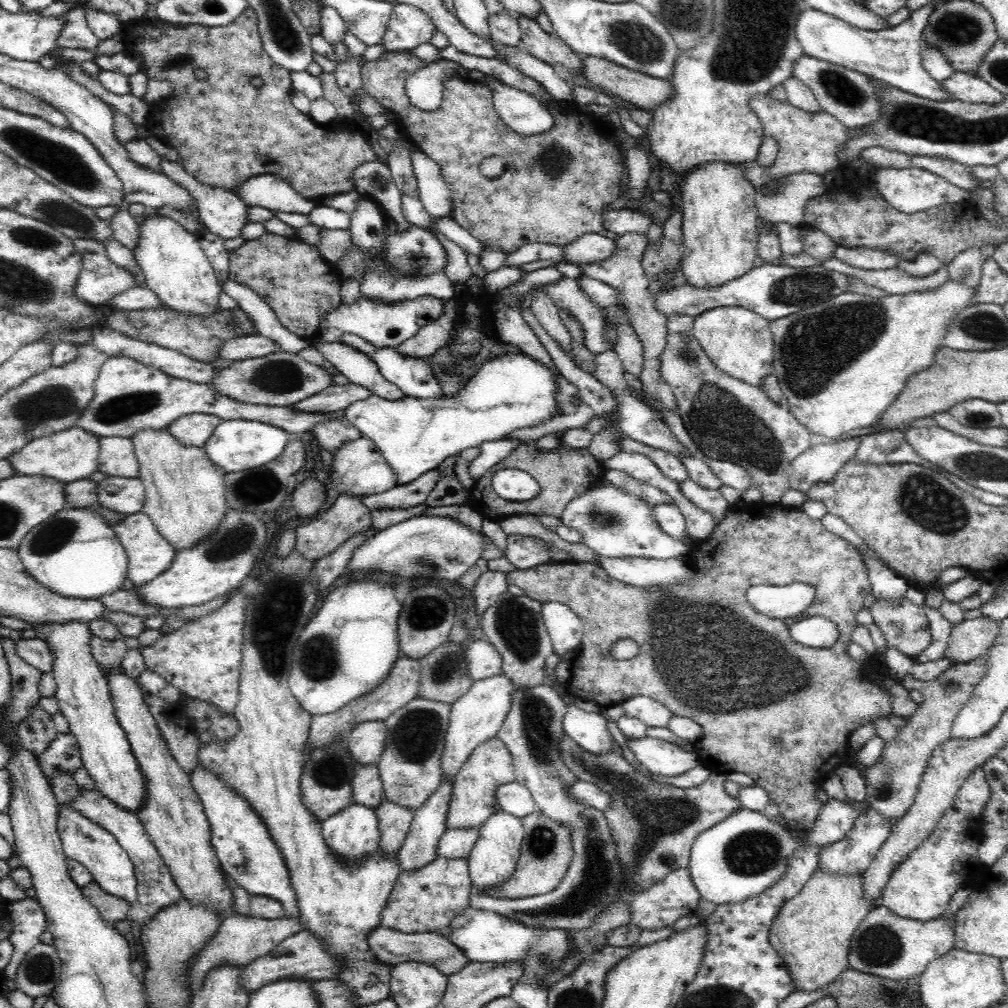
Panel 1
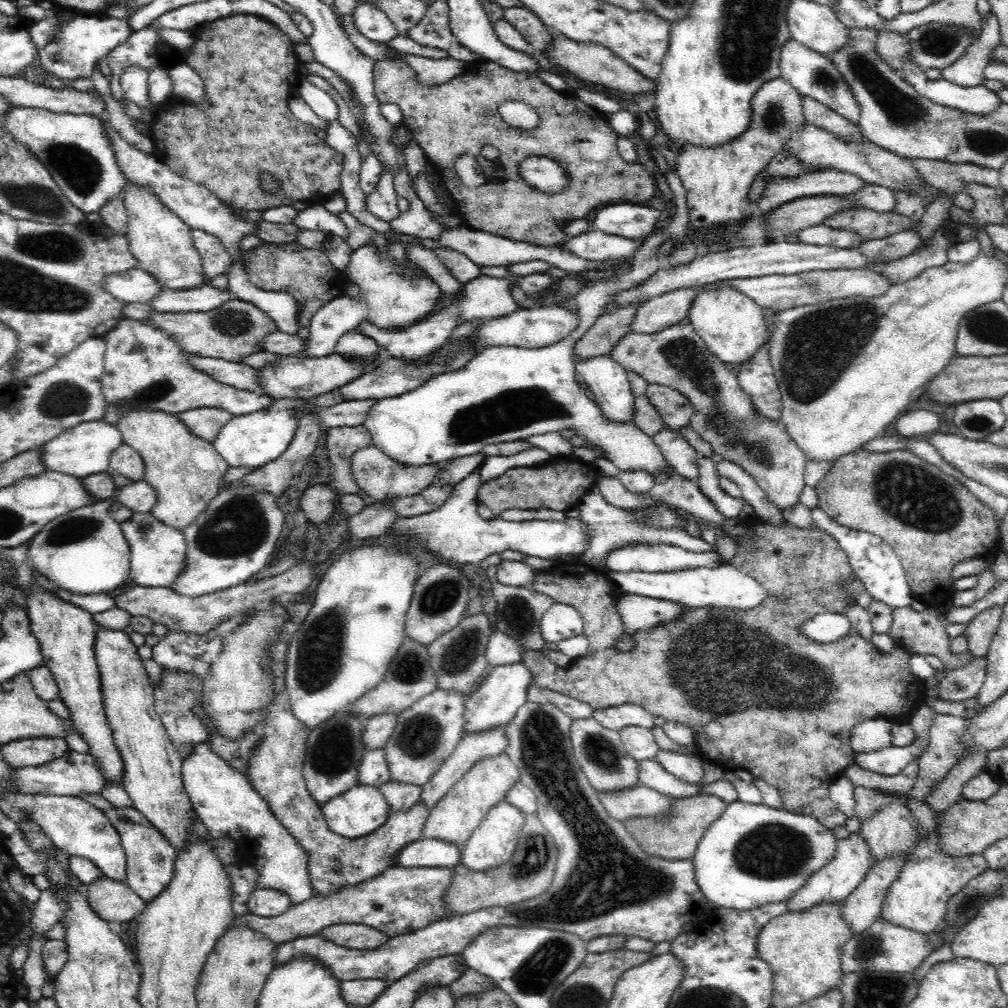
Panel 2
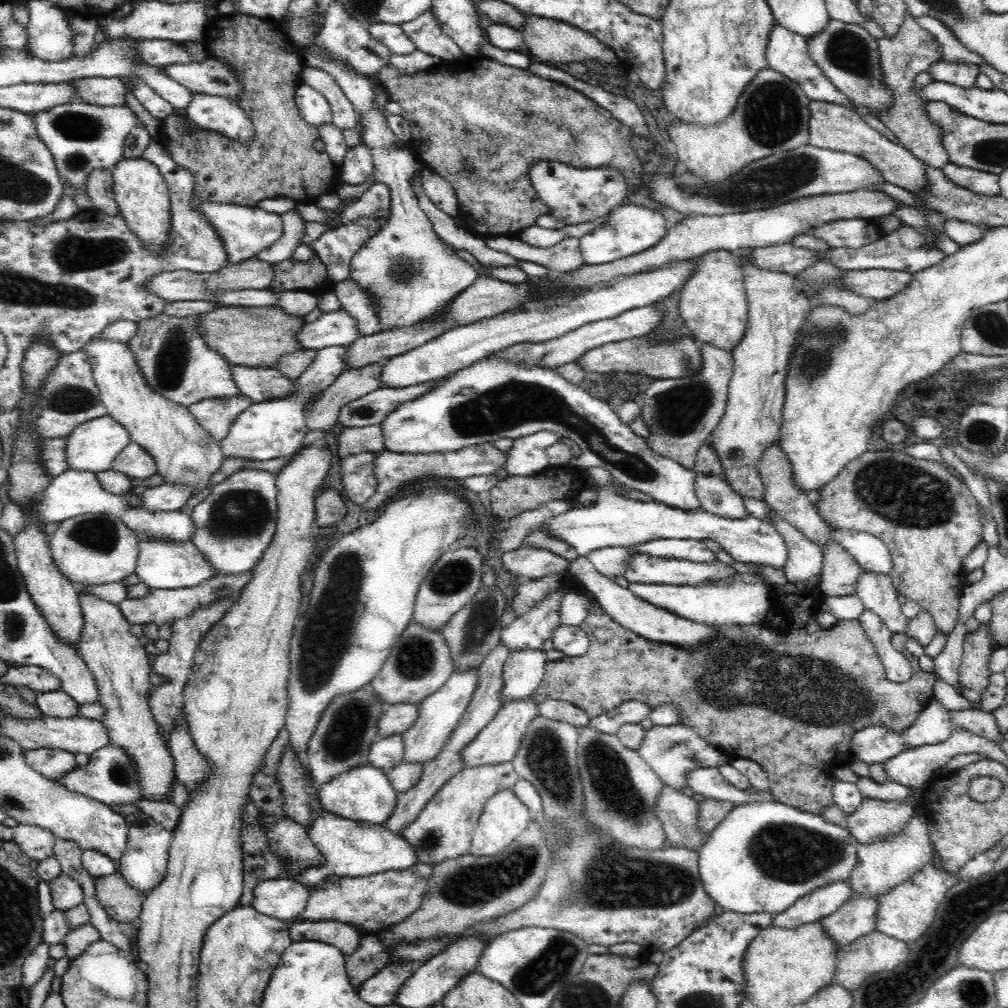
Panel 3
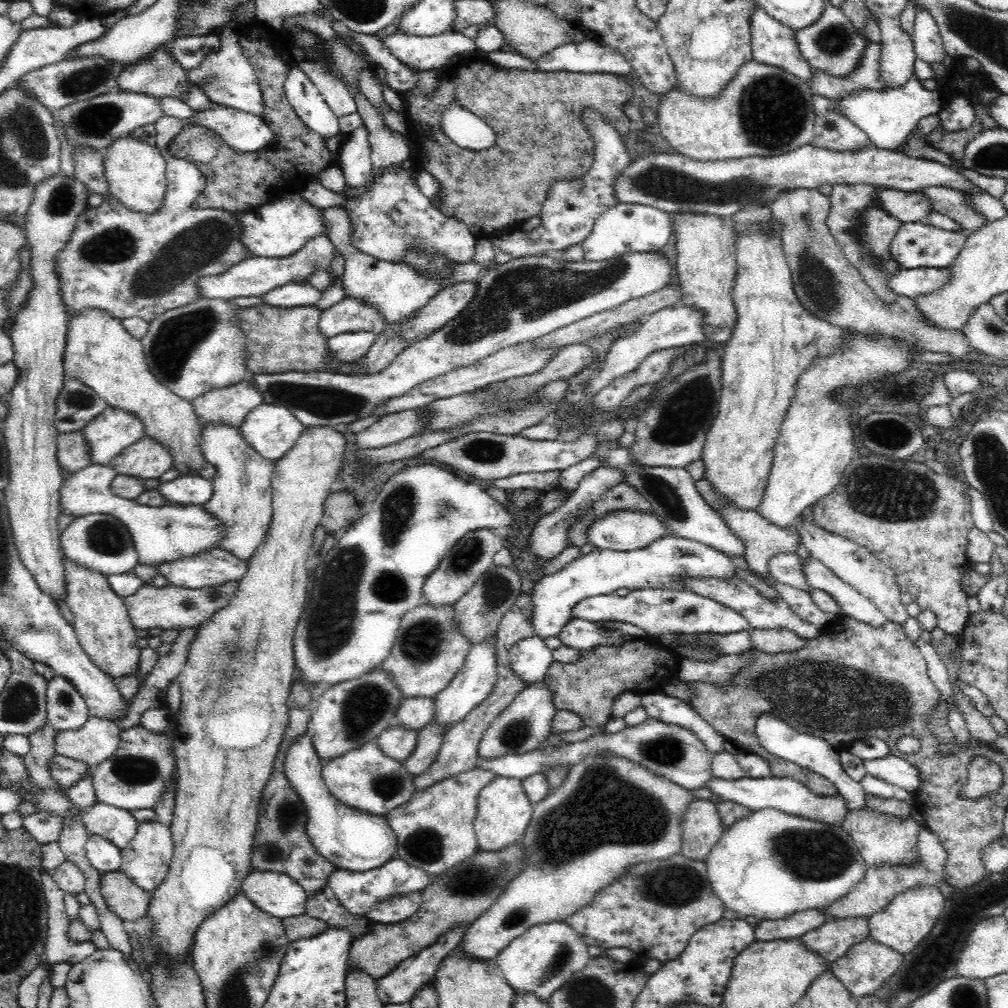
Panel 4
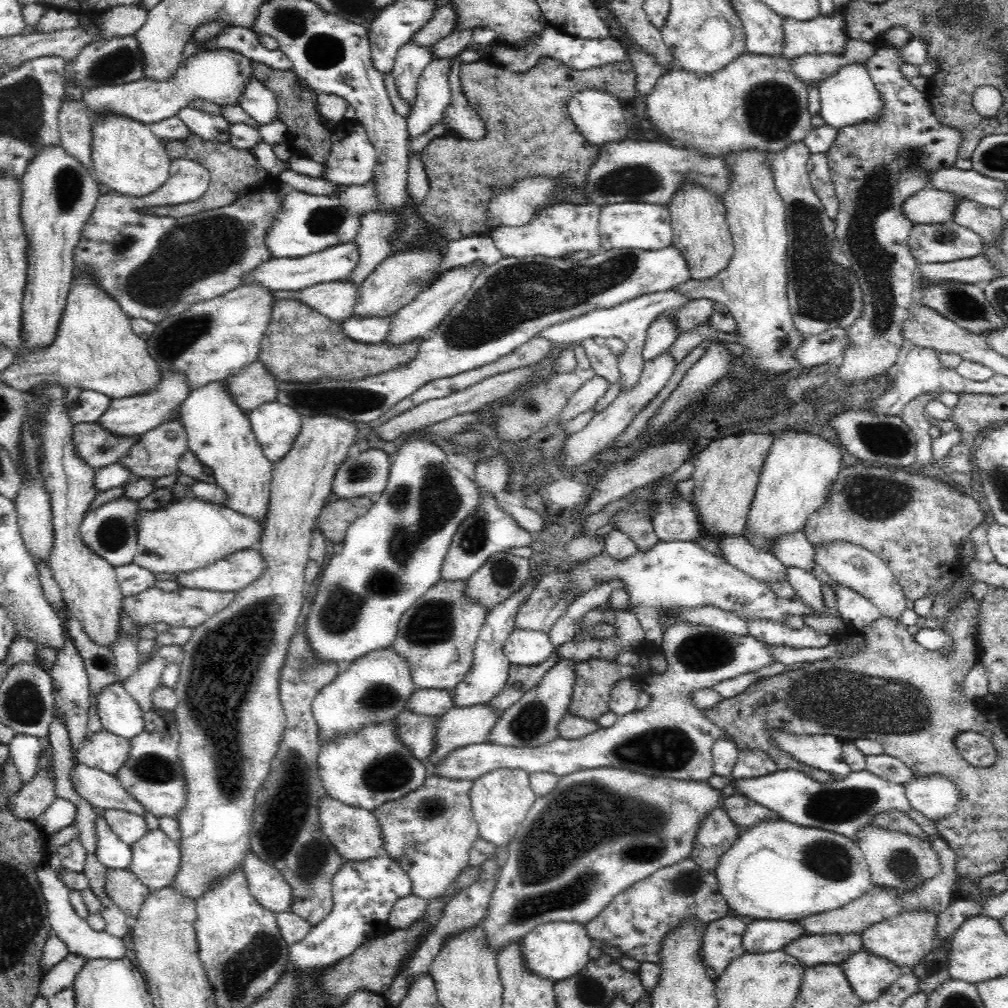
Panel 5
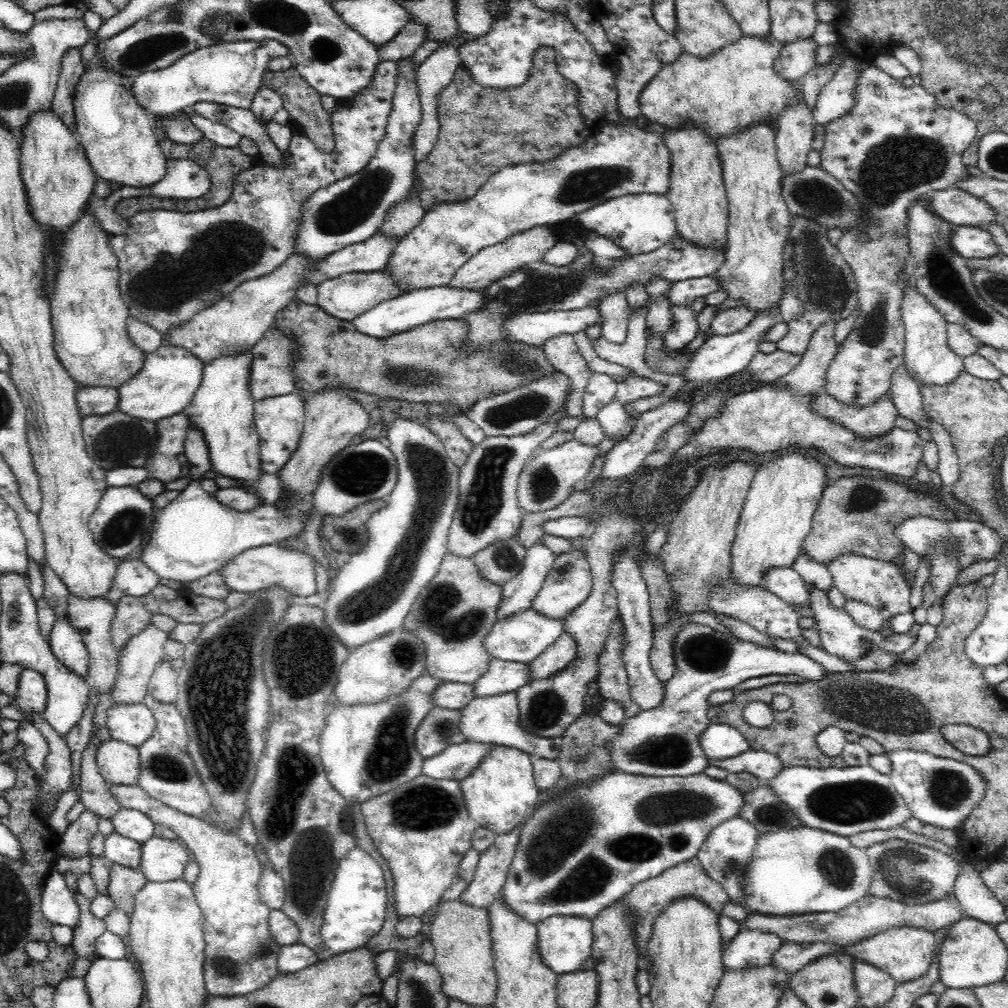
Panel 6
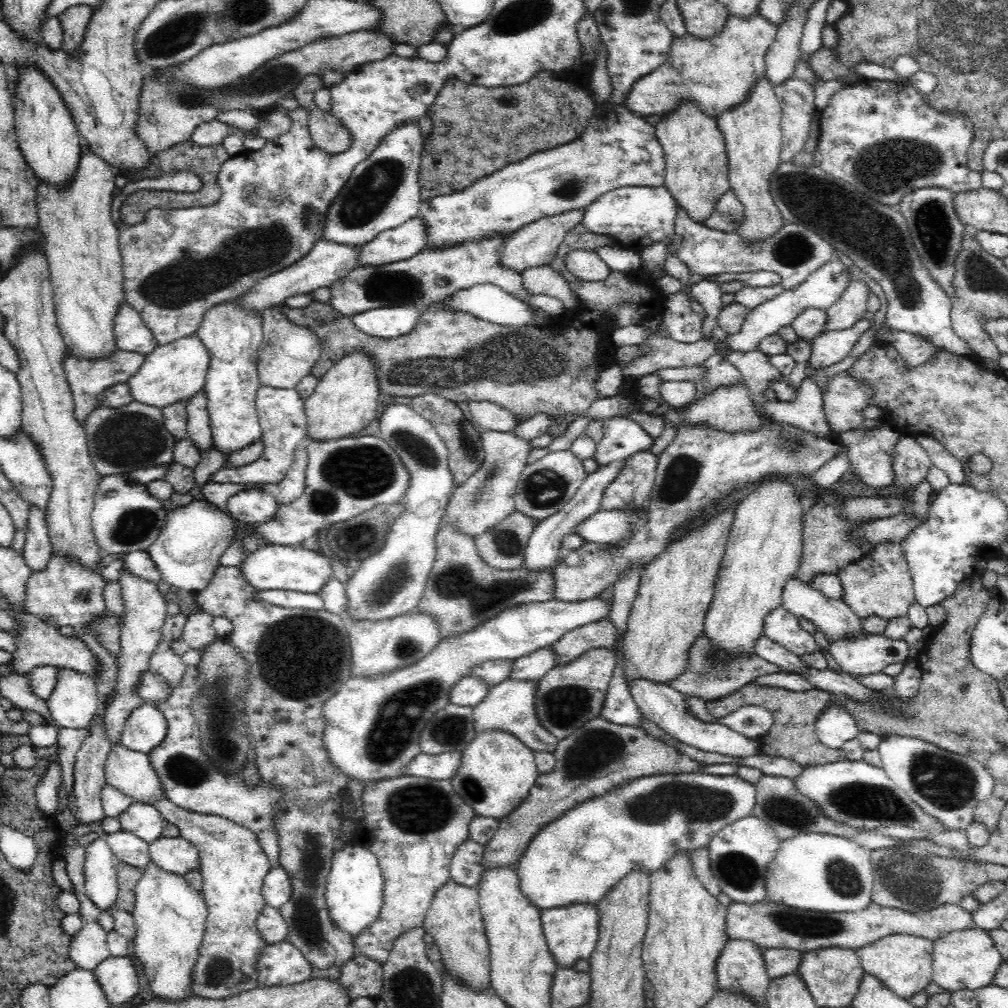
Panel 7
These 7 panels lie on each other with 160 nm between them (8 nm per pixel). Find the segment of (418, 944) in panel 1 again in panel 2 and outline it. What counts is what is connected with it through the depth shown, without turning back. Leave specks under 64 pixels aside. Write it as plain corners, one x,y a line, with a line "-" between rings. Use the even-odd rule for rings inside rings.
354,923
326,926
323,930
318,930
316,935
336,945
358,950
374,950
382,946
389,938
388,935
380,933
378,929

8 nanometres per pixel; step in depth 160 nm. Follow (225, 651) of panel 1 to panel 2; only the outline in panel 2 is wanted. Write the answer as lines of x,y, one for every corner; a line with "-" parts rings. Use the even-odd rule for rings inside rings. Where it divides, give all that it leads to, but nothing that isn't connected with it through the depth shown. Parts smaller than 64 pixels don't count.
250,611
237,614
224,622
221,622
214,630
208,631
204,636
191,636
190,634
177,634
176,631
169,631
168,636
161,638
160,642
153,647
152,659
168,671
180,671
180,673
194,673
201,682
207,678
211,672
211,665
223,650
223,641
227,638
230,630
240,626

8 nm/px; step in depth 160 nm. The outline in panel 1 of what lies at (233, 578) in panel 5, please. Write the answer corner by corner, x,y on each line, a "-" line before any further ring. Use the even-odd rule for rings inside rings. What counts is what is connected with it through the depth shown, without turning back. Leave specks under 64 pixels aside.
143,511
136,514
126,515
122,522
113,526
118,540
125,548
129,568
127,578
130,578
135,587
150,582
153,578
159,577
172,564
177,551
175,548
158,532
154,523

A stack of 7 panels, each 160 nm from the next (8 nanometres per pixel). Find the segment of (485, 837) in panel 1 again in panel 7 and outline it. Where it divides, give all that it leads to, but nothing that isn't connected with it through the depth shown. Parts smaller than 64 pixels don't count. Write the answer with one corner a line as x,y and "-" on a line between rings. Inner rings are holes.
482,730
460,752
460,766
449,780
454,790
478,816
502,818
530,792
539,773
535,752
505,730

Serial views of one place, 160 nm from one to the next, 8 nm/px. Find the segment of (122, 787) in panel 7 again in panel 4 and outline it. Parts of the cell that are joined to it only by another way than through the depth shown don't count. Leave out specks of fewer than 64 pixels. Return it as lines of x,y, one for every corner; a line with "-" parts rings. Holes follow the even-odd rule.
90,716
78,730
57,731
55,751
95,768
119,749
121,734
116,723

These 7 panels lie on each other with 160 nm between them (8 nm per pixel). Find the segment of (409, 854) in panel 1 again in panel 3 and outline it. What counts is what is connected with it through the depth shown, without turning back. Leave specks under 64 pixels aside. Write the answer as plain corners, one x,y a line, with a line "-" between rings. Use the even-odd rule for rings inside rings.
530,696
520,701
504,703
495,718
492,719
477,735
471,744
461,752
465,767
473,768
491,764
511,762
520,748
527,726
536,718
540,718
540,704

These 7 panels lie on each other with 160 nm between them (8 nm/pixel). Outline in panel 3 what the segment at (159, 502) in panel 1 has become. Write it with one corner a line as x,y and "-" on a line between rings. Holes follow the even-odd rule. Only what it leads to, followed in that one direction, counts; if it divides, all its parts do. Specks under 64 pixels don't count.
100,334
90,338
78,351
86,353
84,357
92,369
92,379
100,391
100,398
107,408
107,413
130,433
132,442
139,444
152,455
156,461
157,472
164,478
164,483
189,484
195,492
200,490
202,493
209,489
210,476
216,472
226,456
222,452
221,445
204,431
201,424
198,424
189,407
158,394
147,384
127,342
102,338

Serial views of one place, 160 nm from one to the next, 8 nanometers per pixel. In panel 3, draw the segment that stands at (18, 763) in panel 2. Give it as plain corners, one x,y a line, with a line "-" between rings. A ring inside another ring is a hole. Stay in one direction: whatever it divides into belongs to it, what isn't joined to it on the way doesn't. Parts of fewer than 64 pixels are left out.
45,748
25,750
23,753
26,762
35,772
57,783
61,783
62,778
74,772
77,767
75,756
68,751

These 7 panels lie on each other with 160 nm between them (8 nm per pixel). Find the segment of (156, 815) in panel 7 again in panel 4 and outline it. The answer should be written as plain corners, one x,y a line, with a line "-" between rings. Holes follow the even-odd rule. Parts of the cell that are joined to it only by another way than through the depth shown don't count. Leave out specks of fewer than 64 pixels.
102,802
89,809
78,808
75,810
75,816
78,814
89,834
99,834
120,849
134,838
140,824
131,811

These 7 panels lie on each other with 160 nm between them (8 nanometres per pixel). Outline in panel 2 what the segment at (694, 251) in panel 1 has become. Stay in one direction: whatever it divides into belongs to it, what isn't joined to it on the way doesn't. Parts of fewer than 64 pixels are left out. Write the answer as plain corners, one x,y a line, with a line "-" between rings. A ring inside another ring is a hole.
776,76
764,82
750,98
750,124
746,130
718,146
709,153
697,144
682,144
677,151
675,165
678,177
684,183
687,197
689,226
698,231
701,227
738,223
757,210
748,199
752,180
767,166
772,158
785,150
792,135
806,124
801,94
787,80

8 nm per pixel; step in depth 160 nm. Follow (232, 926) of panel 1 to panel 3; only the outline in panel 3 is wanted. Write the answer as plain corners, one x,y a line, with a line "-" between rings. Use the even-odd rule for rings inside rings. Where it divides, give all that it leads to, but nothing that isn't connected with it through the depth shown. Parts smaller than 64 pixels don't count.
391,870
367,877
340,877
335,883
320,883
311,889
304,914
296,920
353,922
363,930
375,934
407,920
419,910
426,890
426,879
412,875
410,871

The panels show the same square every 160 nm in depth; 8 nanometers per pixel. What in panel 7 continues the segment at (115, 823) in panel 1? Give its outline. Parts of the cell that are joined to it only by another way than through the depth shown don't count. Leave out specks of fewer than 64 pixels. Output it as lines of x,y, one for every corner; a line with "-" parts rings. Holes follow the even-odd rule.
162,836
160,838
157,838
154,842
152,842
152,844
149,844
149,849
150,860
166,872
185,875
188,874
188,872
192,872
192,870
199,871
199,850
191,842
188,842
181,836
176,838
168,838
166,836

